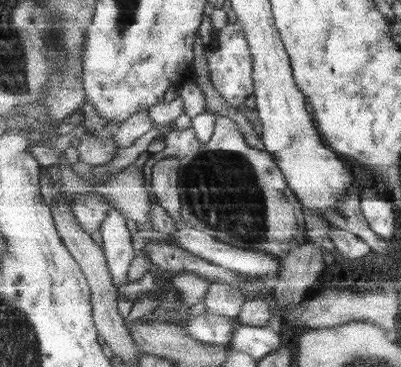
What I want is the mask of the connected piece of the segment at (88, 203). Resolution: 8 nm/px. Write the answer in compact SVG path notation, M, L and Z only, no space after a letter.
M84 195L73 202L73 213L83 229L90 233L101 232L101 226L108 216L110 206L95 195Z

